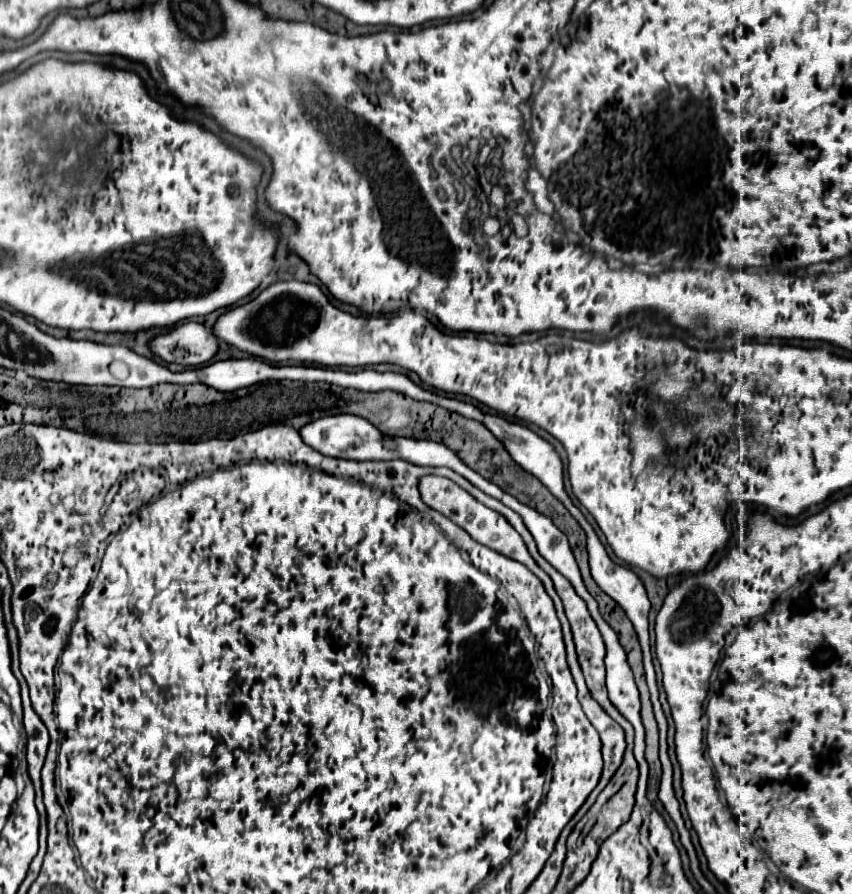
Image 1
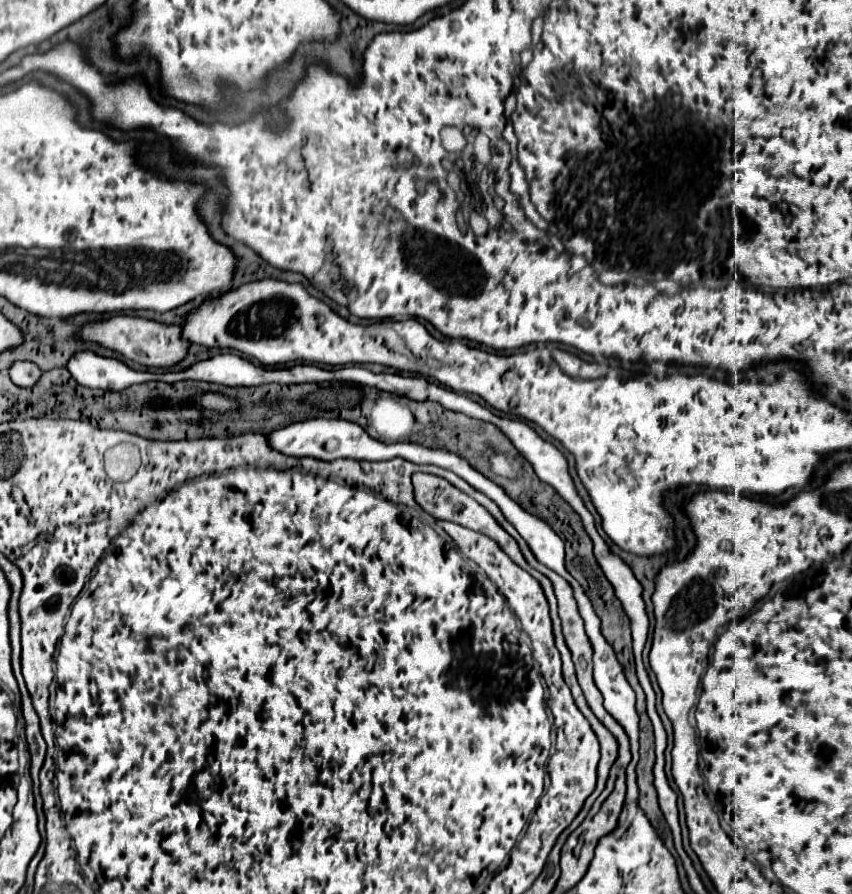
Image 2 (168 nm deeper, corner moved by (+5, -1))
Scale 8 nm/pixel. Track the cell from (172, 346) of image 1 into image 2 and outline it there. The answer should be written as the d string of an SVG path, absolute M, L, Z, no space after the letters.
M117 315L107 321L95 321L81 327L79 337L83 341L95 341L107 349L121 353L123 357L145 365L145 367L173 367L175 363L183 361L189 355L189 341L183 339L181 325L165 325L157 321L149 321L143 317L127 317Z

